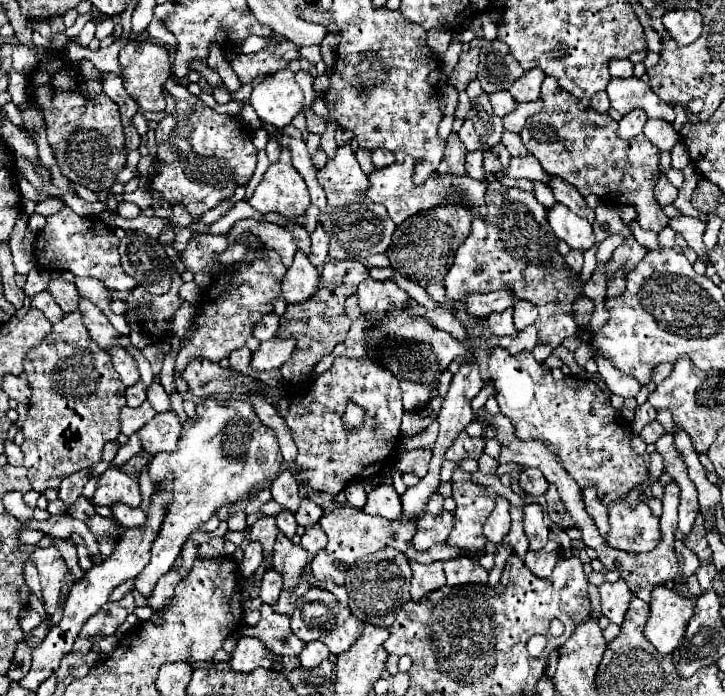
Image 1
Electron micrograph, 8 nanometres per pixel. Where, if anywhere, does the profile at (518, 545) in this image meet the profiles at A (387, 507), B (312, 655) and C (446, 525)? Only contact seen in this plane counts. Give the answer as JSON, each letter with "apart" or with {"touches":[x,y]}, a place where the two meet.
{"A":"apart","B":"apart","C":"apart"}

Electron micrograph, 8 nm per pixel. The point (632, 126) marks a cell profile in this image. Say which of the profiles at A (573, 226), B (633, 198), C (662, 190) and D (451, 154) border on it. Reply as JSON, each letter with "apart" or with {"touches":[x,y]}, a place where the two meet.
{"A":"apart","B":{"touches":[625,138]},"C":"apart","D":"apart"}

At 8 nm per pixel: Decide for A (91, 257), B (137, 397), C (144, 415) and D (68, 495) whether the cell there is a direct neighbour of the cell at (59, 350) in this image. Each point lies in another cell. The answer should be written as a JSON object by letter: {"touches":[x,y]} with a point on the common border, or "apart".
{"A":"apart","B":{"touches":[125,395]},"C":{"touches":[118,418]},"D":{"touches":[73,473]}}

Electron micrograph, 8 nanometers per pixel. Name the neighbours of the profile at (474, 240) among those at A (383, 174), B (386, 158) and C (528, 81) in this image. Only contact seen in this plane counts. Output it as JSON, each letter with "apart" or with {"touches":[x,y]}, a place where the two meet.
{"A":{"touches":[484,202]},"B":"apart","C":"apart"}

